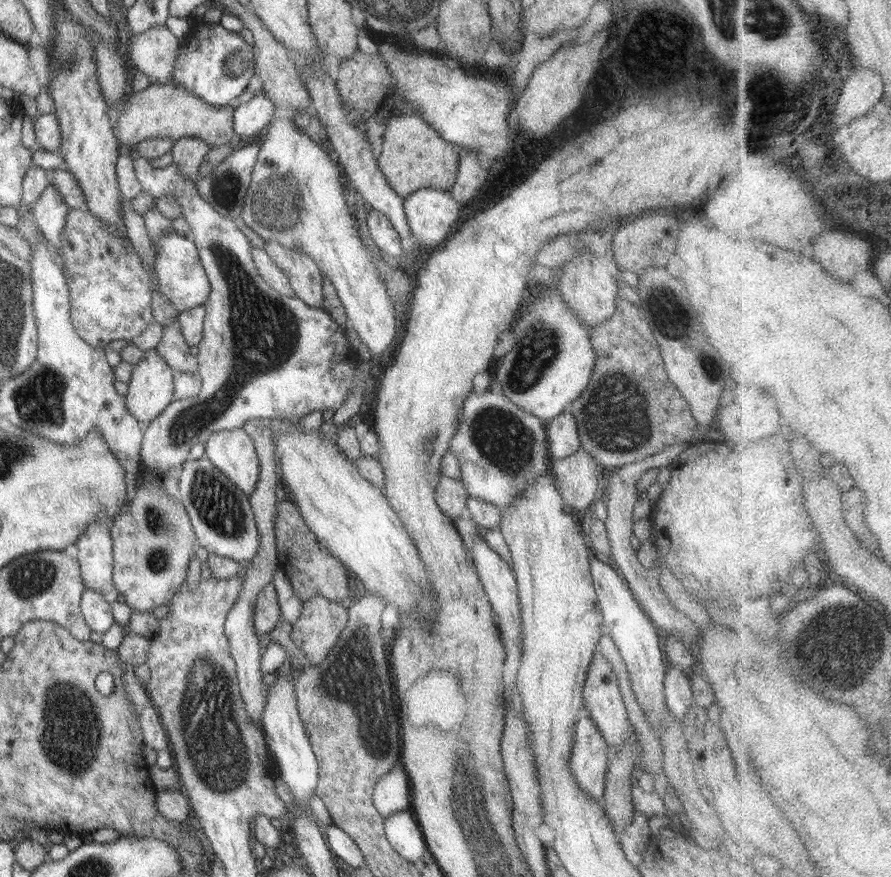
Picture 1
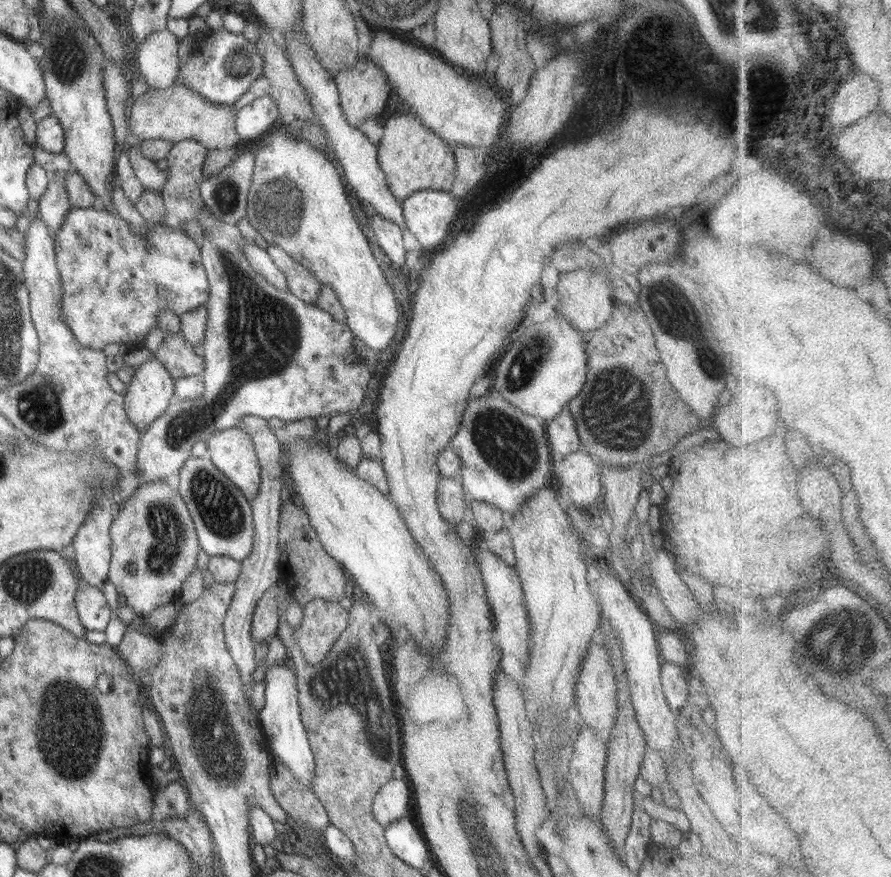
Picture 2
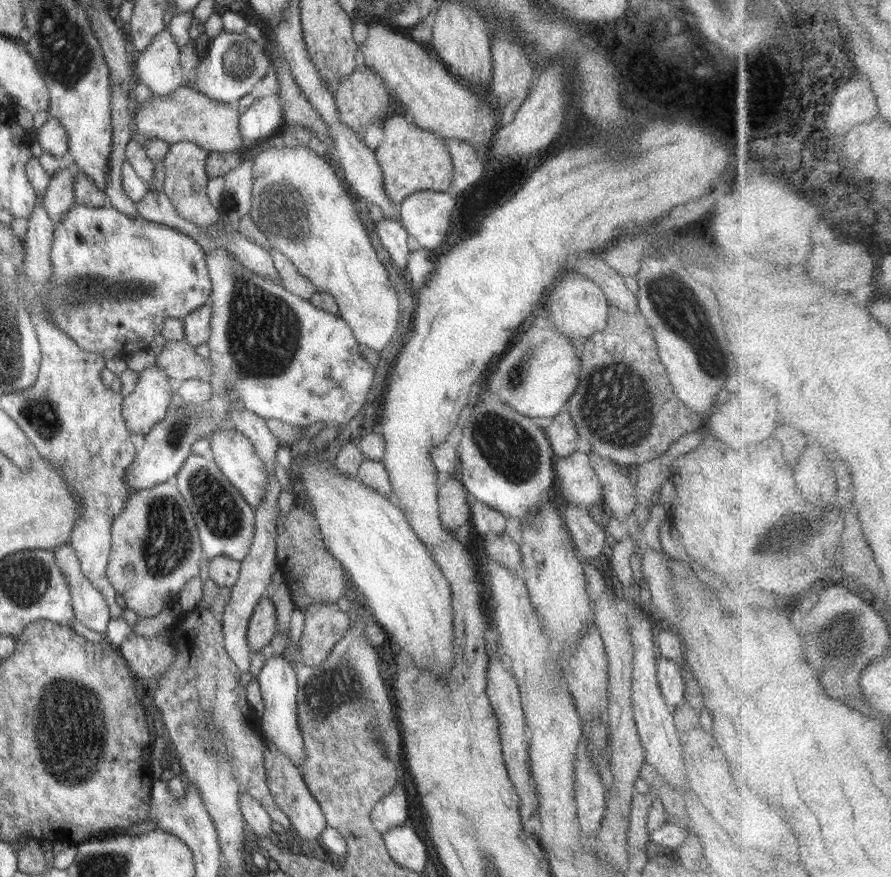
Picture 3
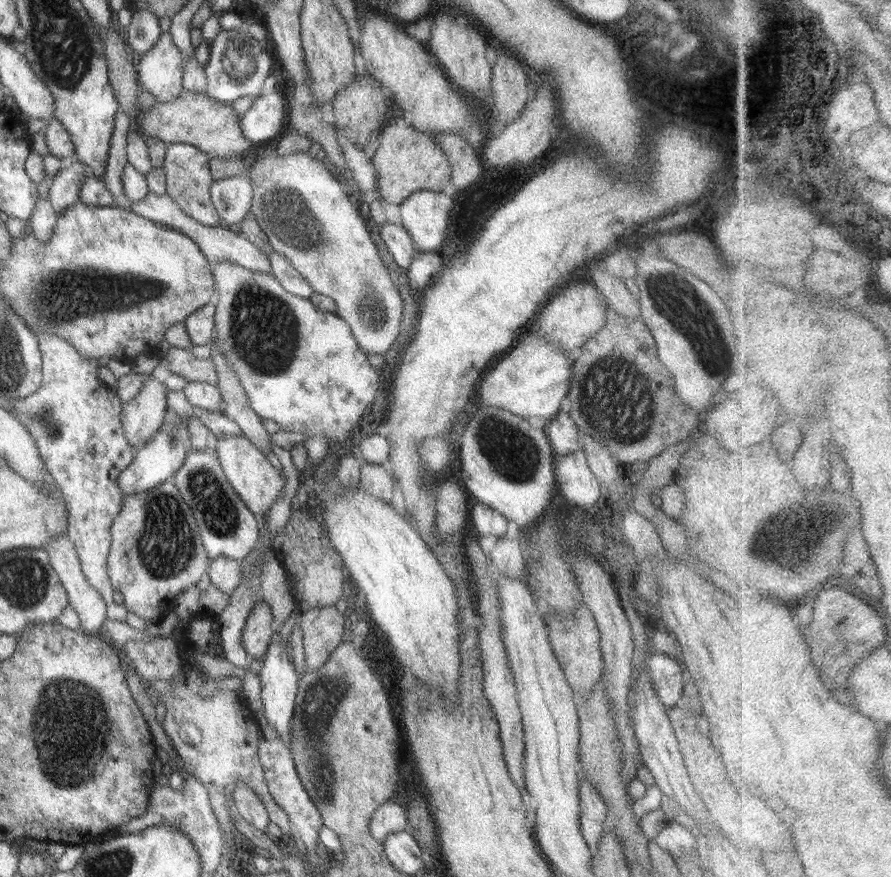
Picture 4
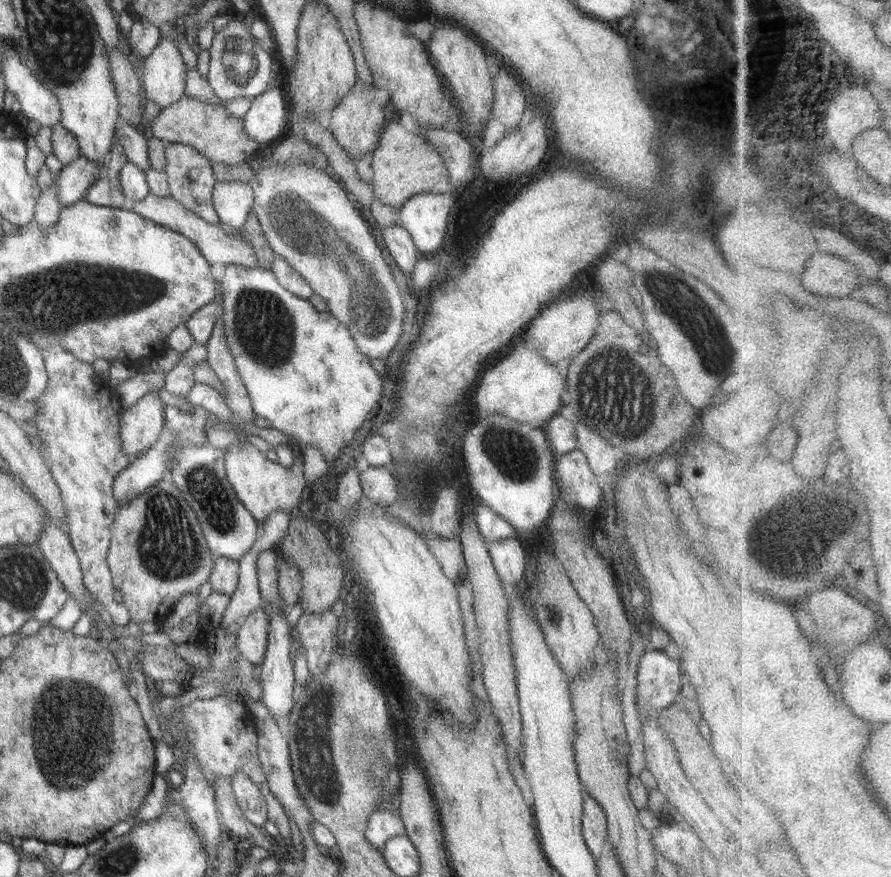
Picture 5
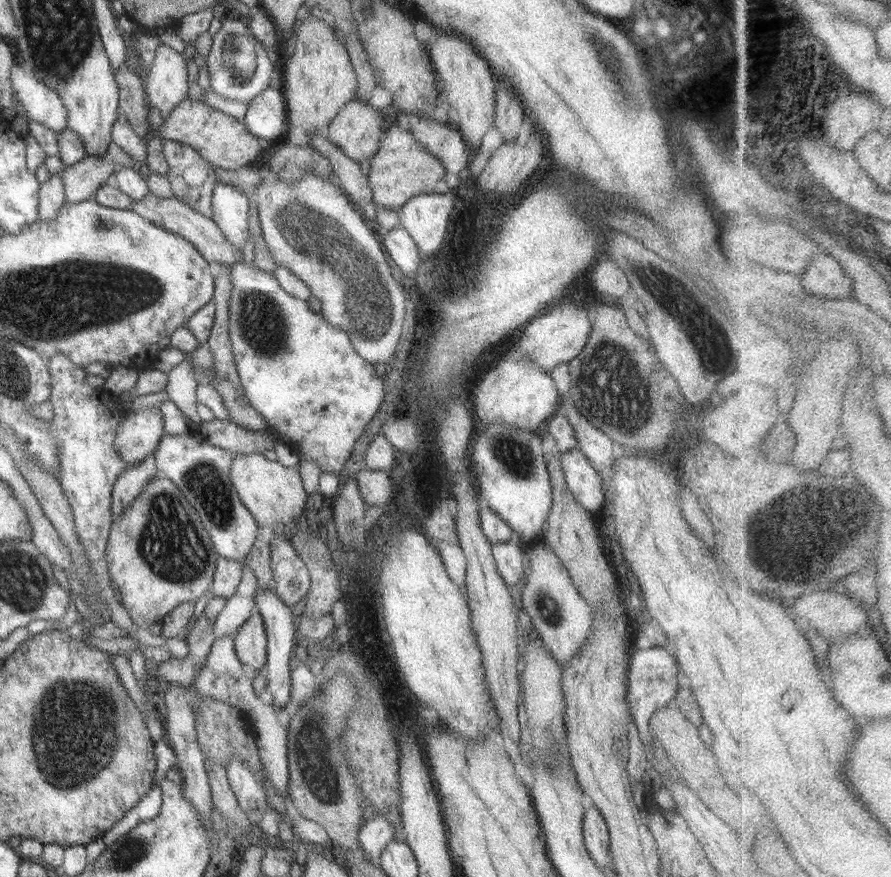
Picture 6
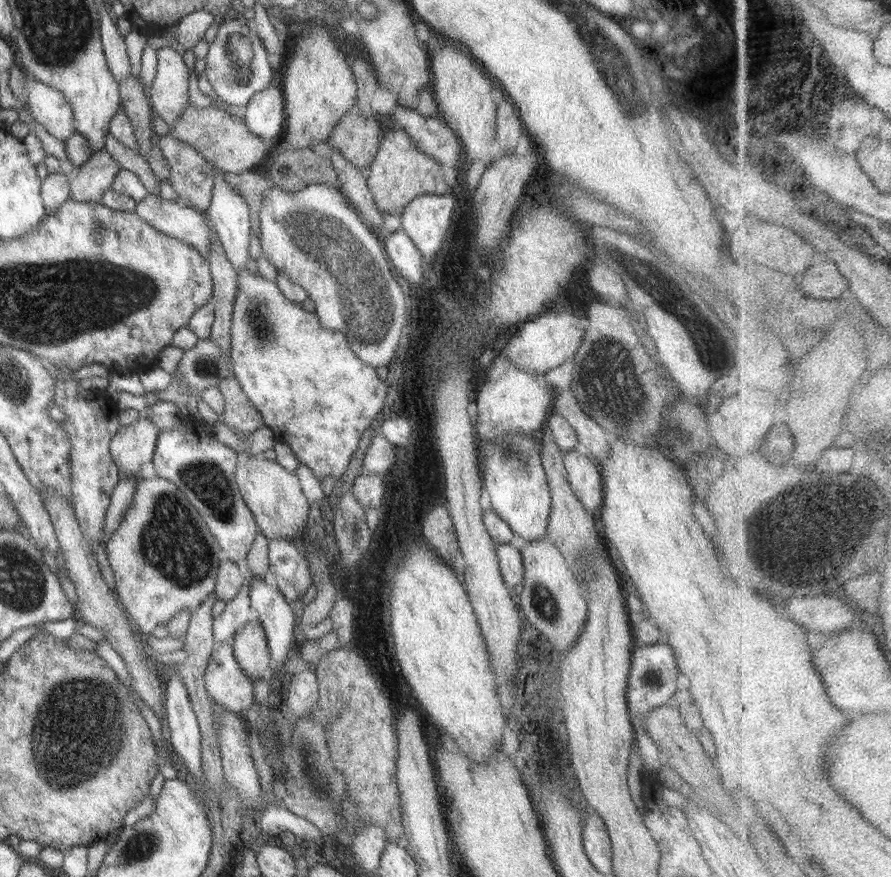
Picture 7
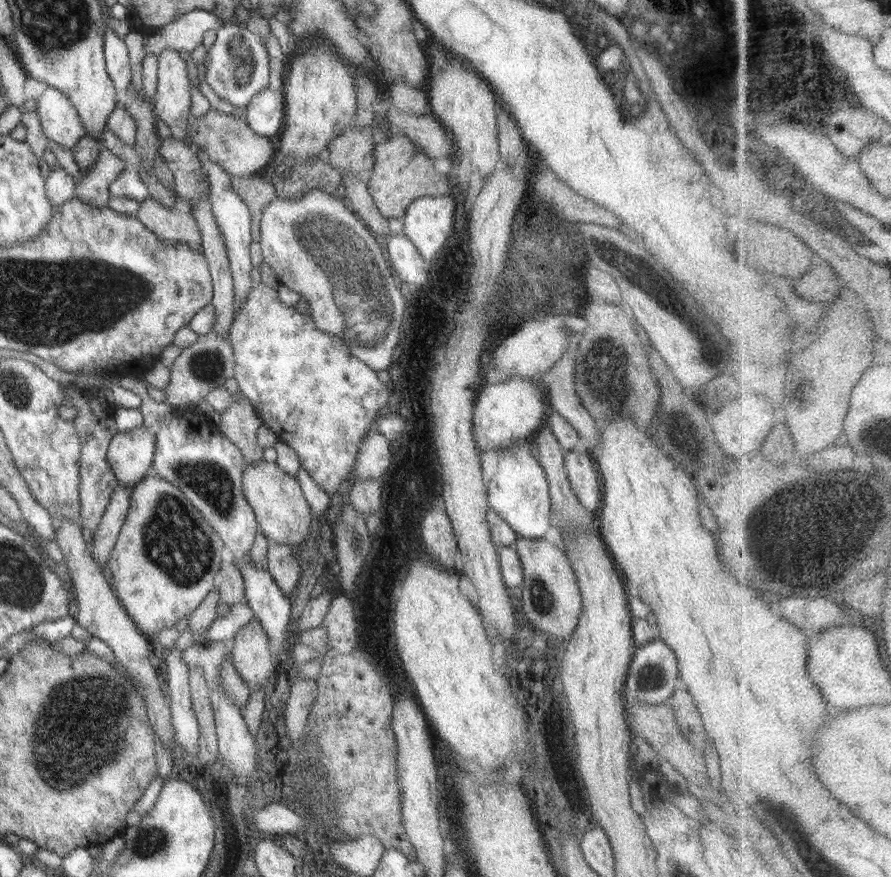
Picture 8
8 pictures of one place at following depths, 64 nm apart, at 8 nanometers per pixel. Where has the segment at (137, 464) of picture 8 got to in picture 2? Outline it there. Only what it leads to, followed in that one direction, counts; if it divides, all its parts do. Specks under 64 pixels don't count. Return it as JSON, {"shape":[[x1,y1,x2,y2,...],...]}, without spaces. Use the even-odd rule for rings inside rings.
{"shape":[[155,357,135,368,124,400,126,415,142,434,164,415,174,396,175,380]]}

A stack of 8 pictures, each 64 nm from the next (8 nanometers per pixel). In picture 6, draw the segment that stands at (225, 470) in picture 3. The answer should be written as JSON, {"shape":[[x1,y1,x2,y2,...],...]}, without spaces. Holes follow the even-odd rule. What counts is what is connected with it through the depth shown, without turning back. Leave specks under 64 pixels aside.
{"shape":[[259,452,234,454,229,478,235,486,242,505,252,513,258,526,268,530,268,536,274,534,276,523,284,523,292,531,294,524,304,521,307,497,300,480,298,466,285,468,277,461,267,460]]}

